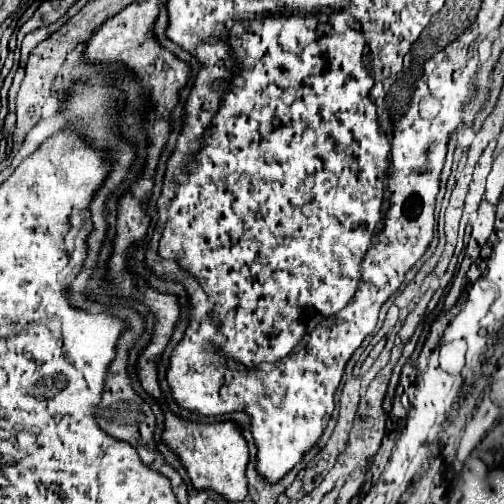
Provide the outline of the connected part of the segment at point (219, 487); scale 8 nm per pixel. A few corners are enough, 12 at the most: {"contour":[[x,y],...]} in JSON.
{"contour":[[165,415],[163,441],[195,489],[249,495],[237,423]]}

